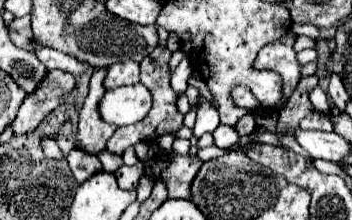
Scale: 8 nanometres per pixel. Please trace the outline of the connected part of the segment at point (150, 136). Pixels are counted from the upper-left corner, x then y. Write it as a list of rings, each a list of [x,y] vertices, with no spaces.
[[[157,47],[155,51],[151,51],[149,55],[145,55],[145,59],[141,61],[141,83],[151,91],[153,95],[153,107],[151,111],[147,113],[147,117],[139,123],[133,123],[131,127],[121,127],[117,129],[109,143],[107,143],[107,151],[111,153],[117,153],[117,155],[123,155],[123,151],[131,145],[137,145],[141,141],[145,143],[153,143],[157,137],[165,135],[165,133],[177,133],[183,125],[183,115],[179,113],[177,109],[177,95],[175,91],[171,89],[171,73],[169,73],[169,59],[171,59],[171,51],[165,49],[165,47]]]

